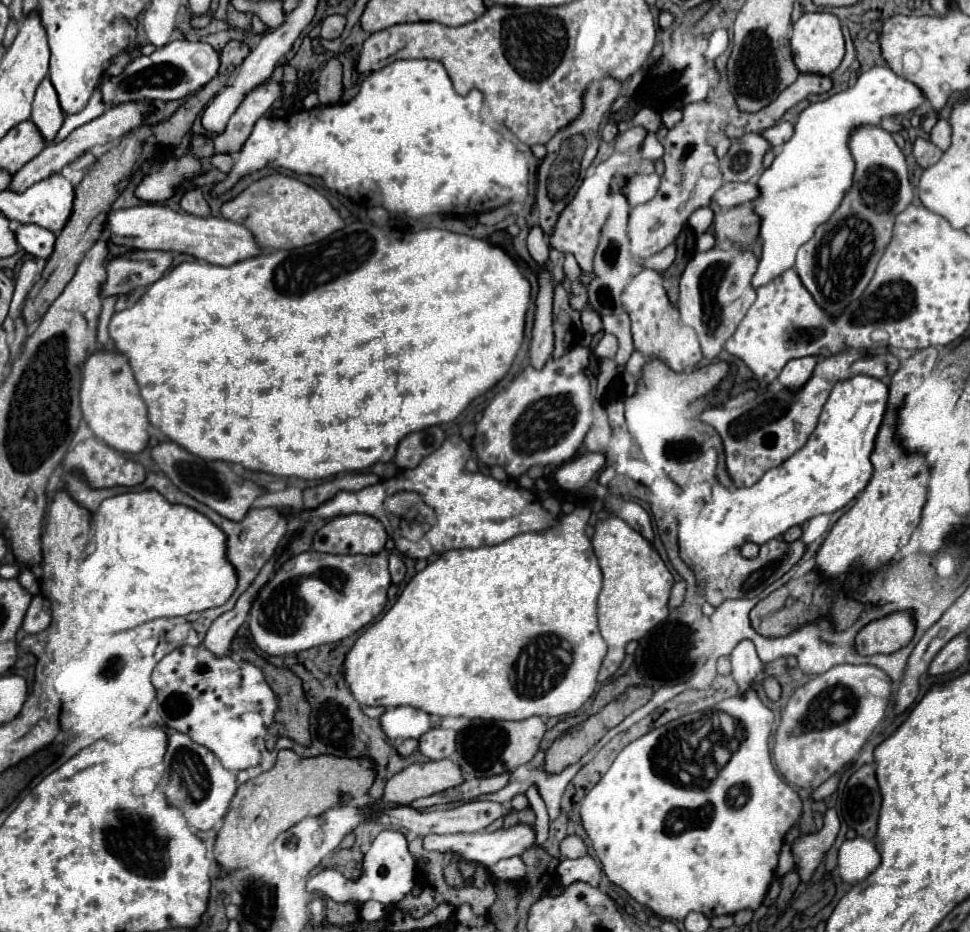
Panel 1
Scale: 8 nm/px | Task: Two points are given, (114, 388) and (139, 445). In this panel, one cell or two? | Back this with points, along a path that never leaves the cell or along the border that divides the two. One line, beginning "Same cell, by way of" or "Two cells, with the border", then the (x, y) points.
Same cell, by way of (130, 415)

